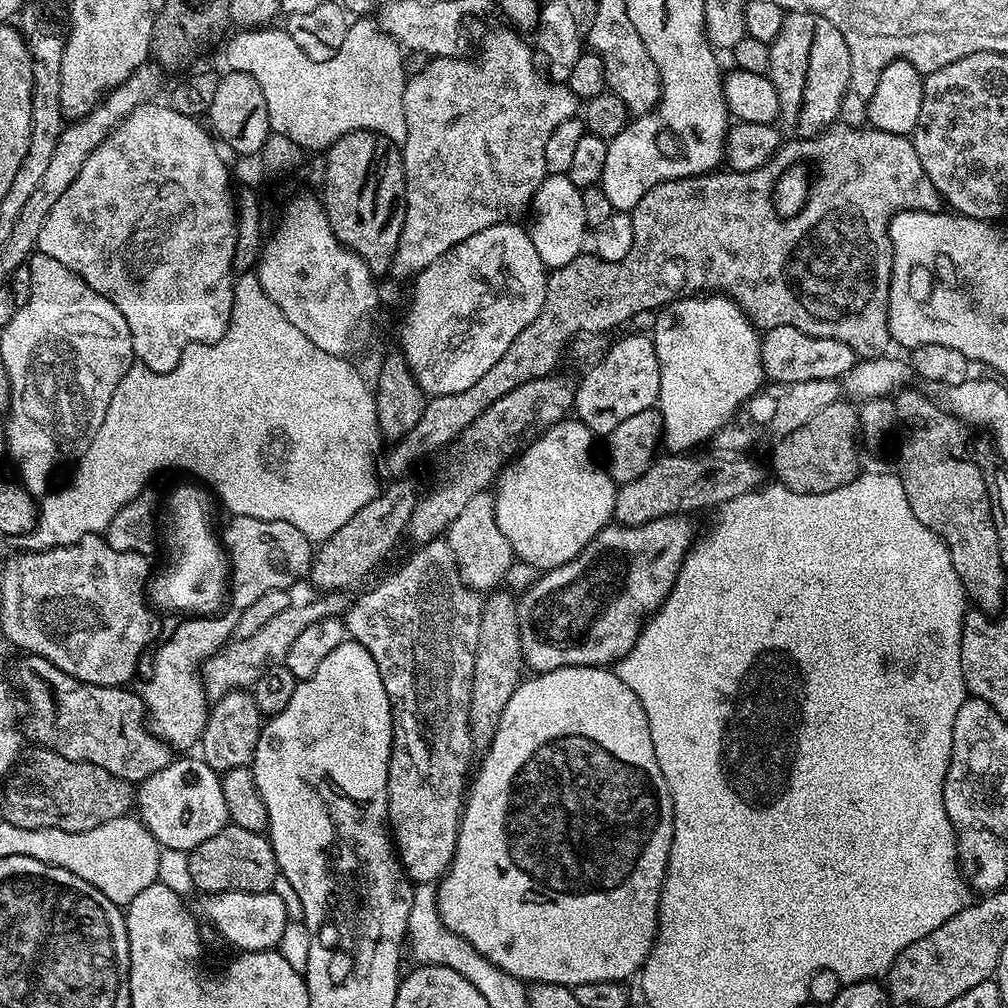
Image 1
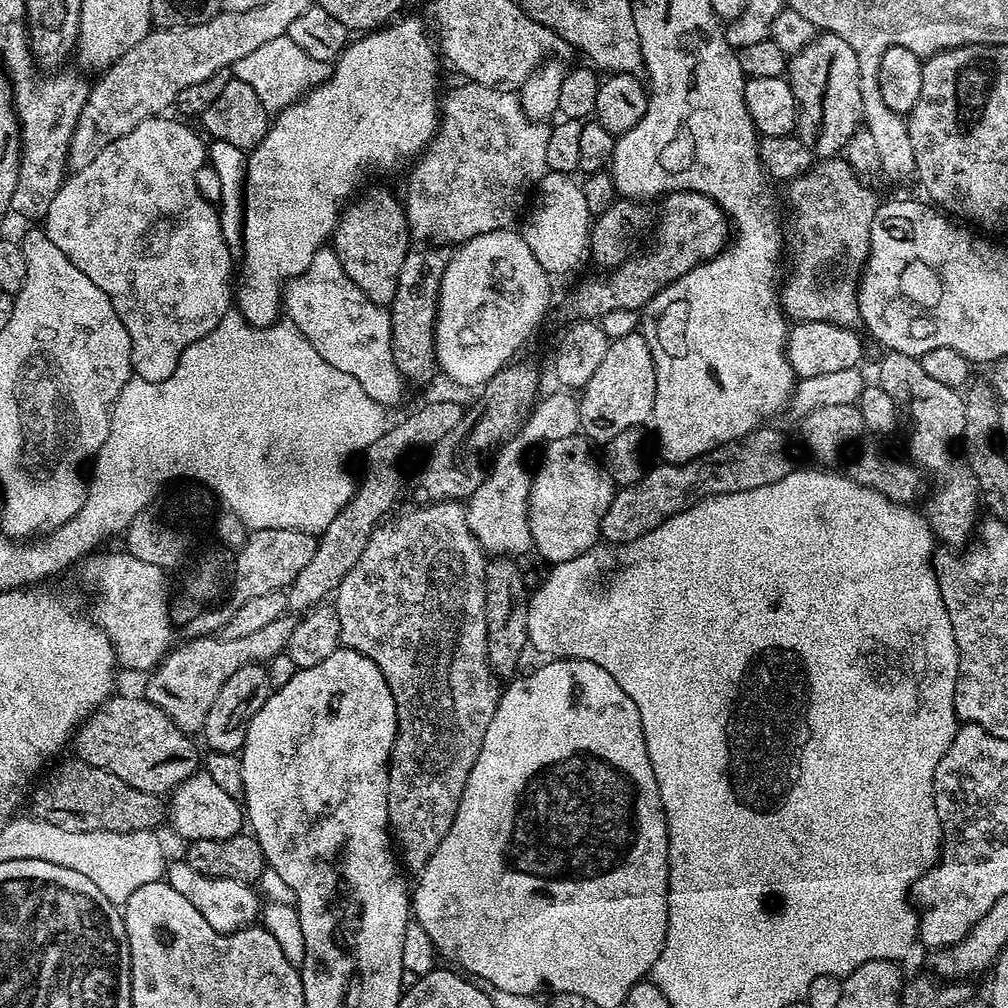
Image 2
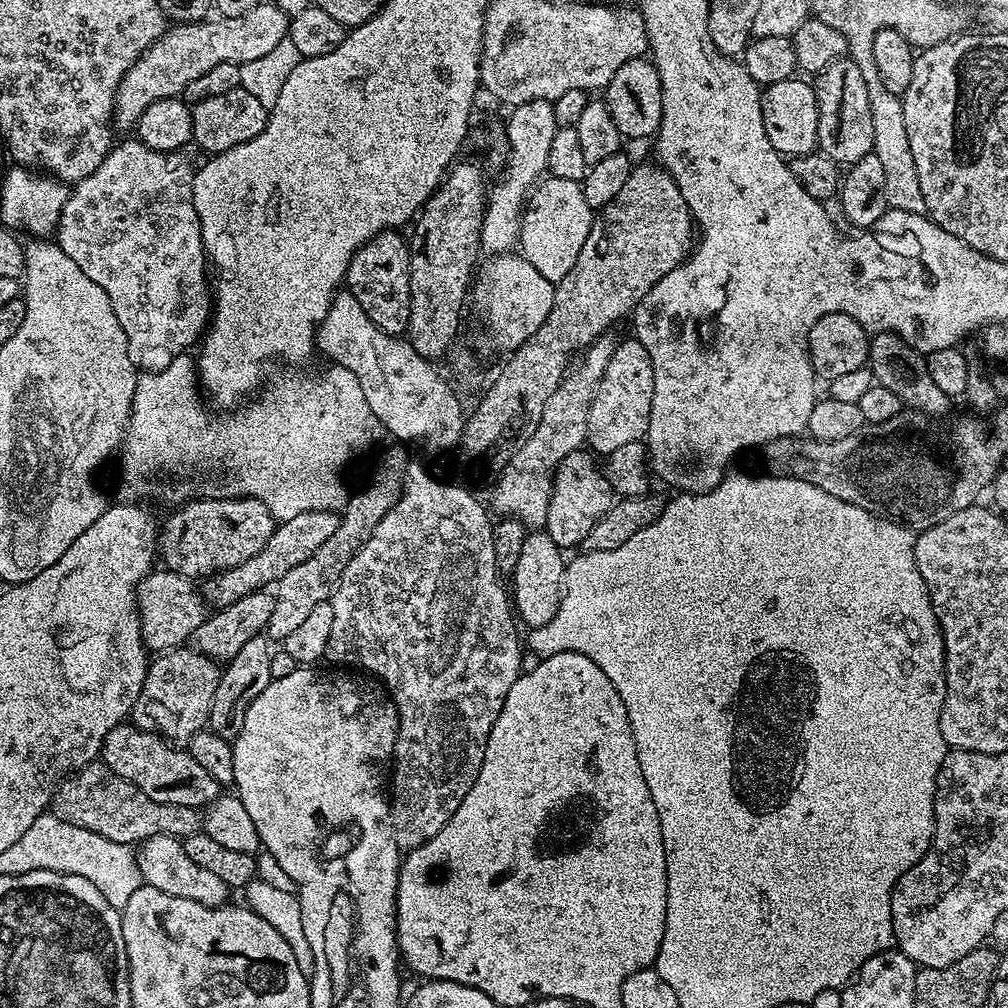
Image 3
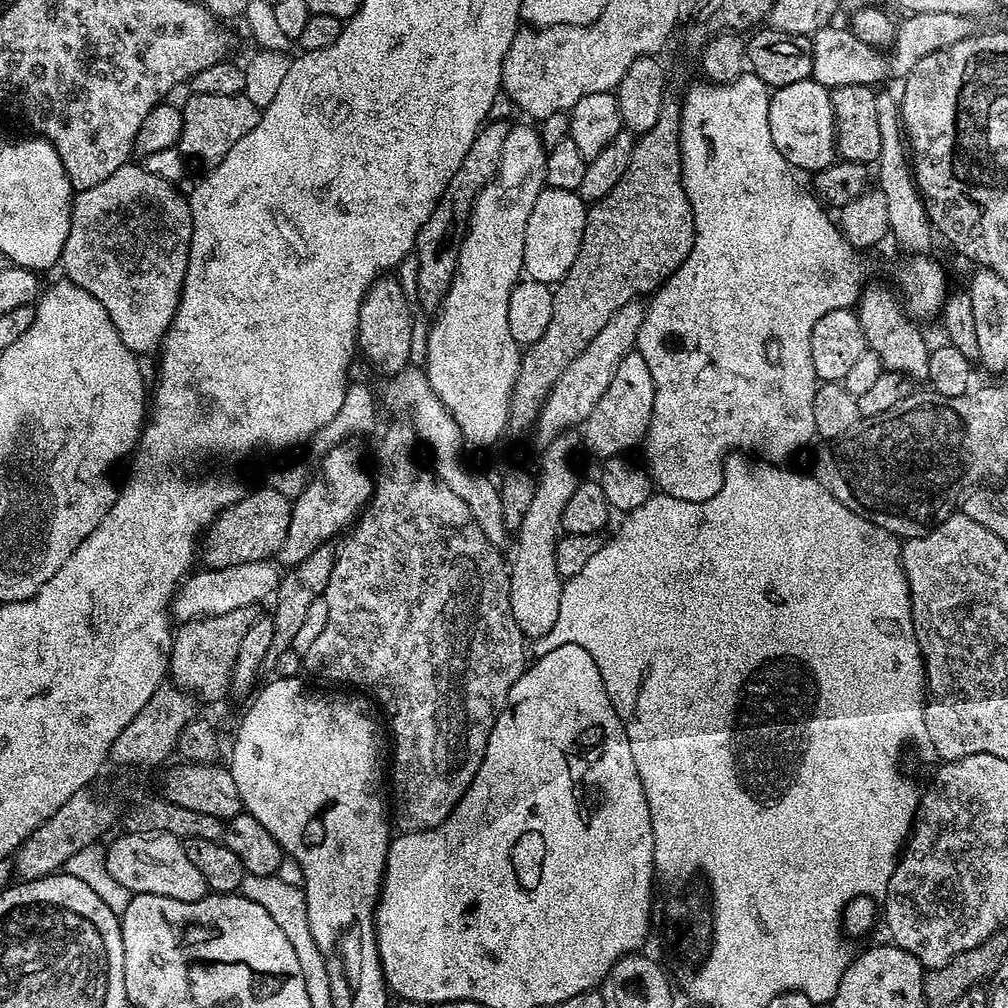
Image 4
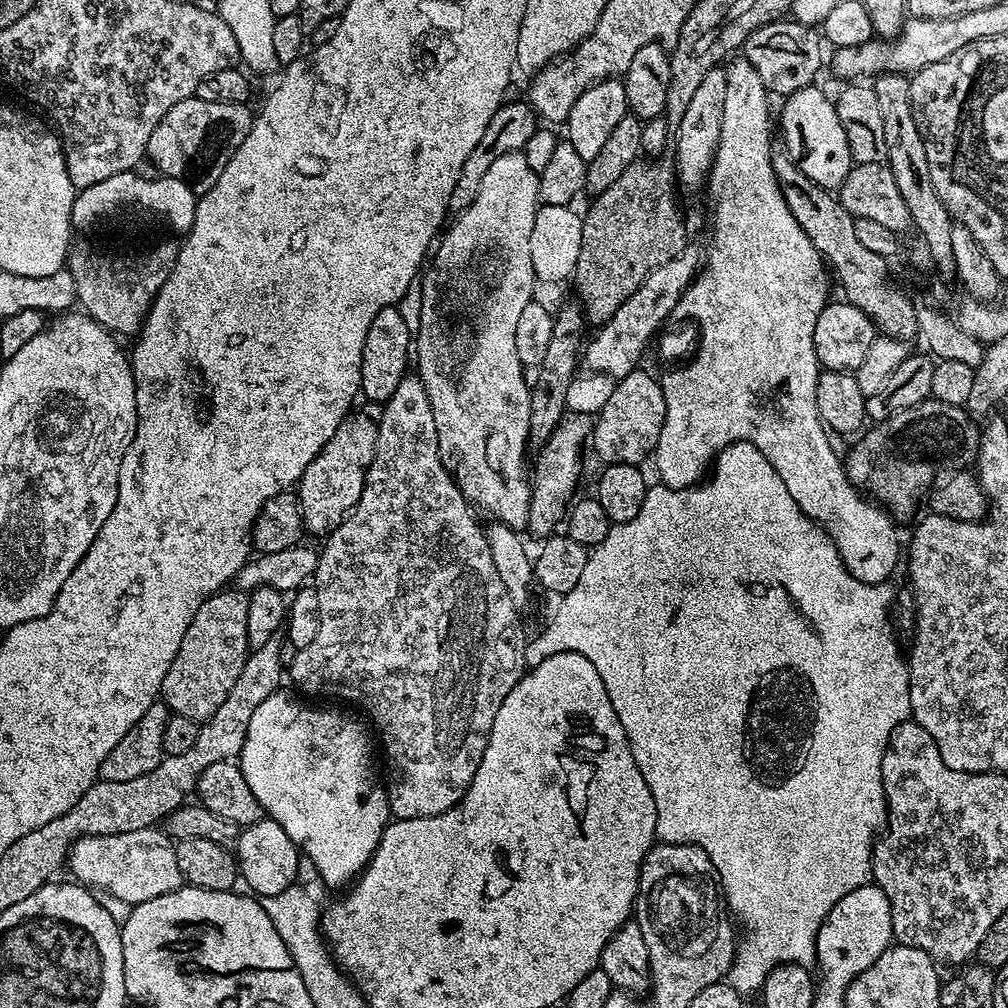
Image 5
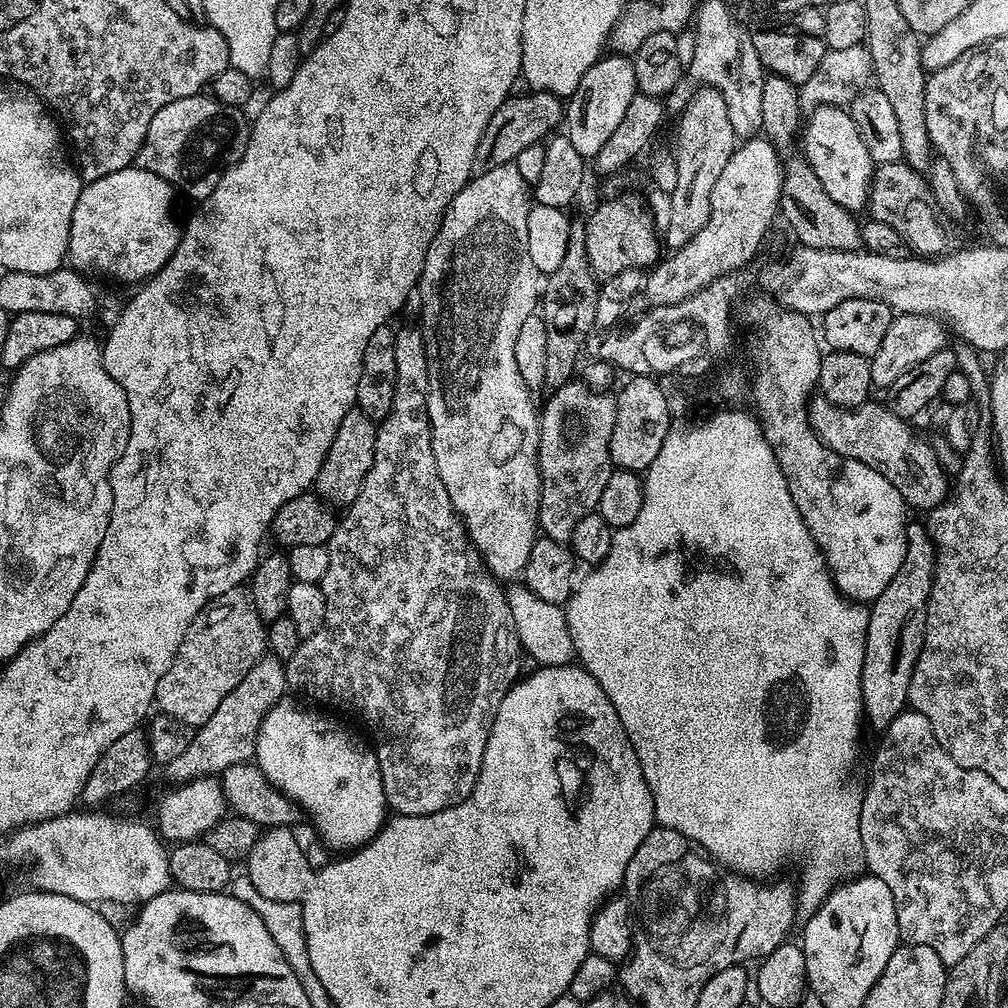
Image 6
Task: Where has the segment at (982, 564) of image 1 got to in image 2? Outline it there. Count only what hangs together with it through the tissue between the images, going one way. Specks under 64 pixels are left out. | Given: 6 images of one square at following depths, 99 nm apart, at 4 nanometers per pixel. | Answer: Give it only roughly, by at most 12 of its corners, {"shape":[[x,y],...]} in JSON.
{"shape":[[885,351],[878,383],[912,423],[911,463],[932,475],[926,519],[960,550],[978,528],[974,474],[952,443],[964,396]]}

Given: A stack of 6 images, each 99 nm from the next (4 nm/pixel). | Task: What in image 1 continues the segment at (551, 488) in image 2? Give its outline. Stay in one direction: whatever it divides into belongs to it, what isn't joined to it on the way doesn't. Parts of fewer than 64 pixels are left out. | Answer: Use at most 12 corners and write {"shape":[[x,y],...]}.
{"shape":[[545,428],[494,485],[517,561],[573,560],[613,519],[594,434]]}

